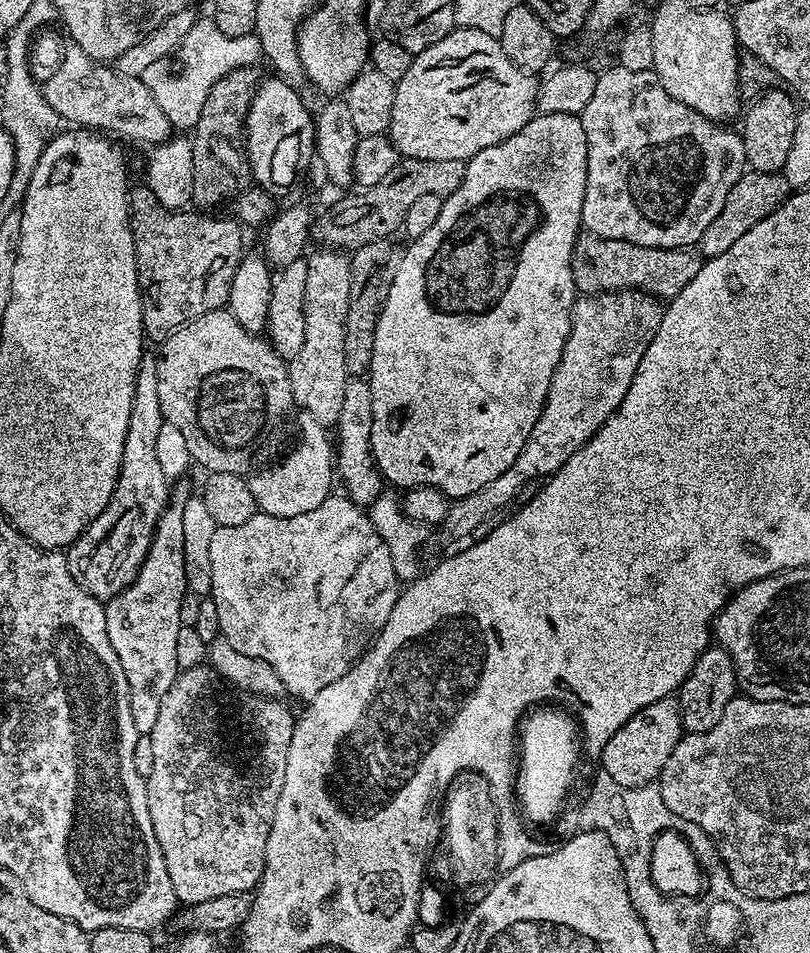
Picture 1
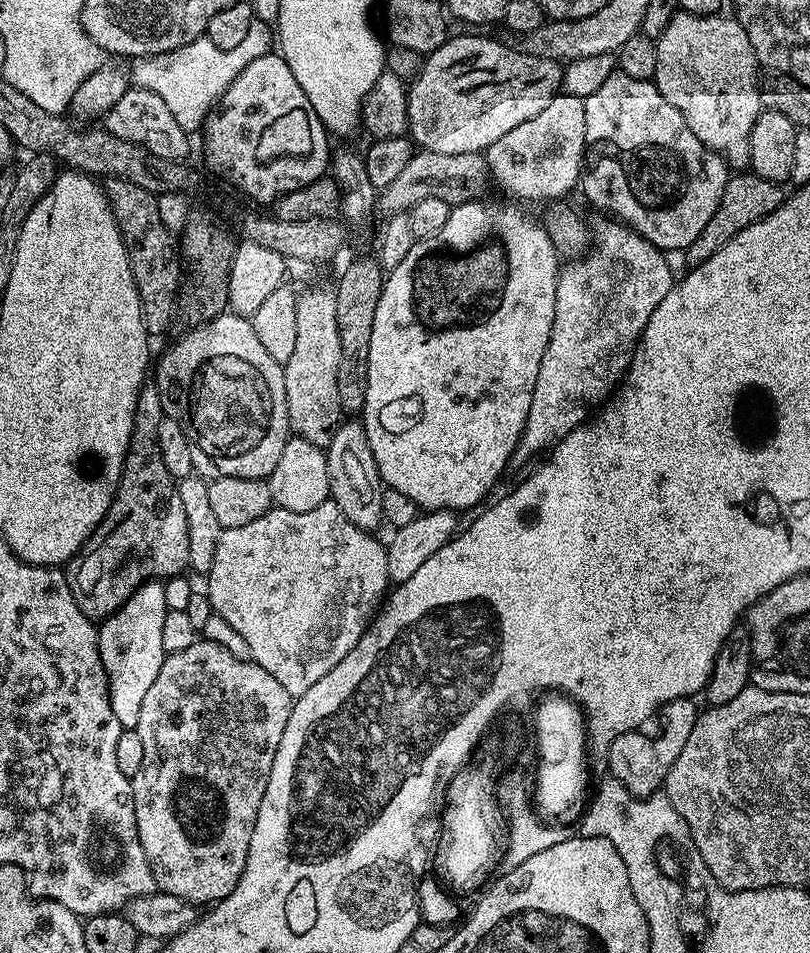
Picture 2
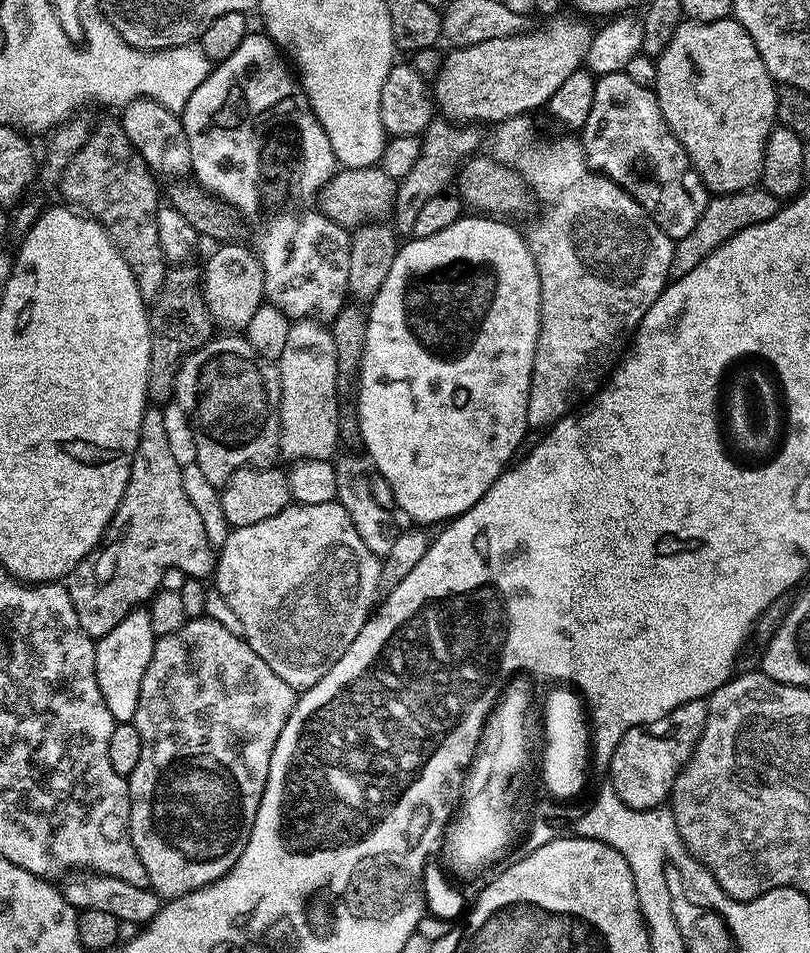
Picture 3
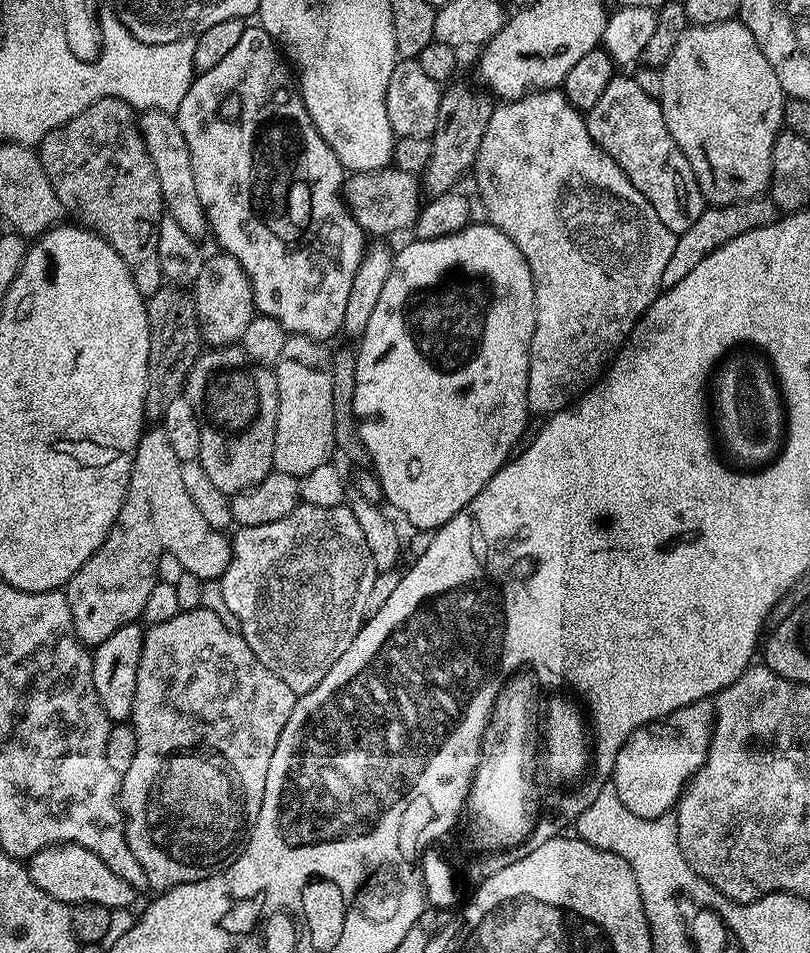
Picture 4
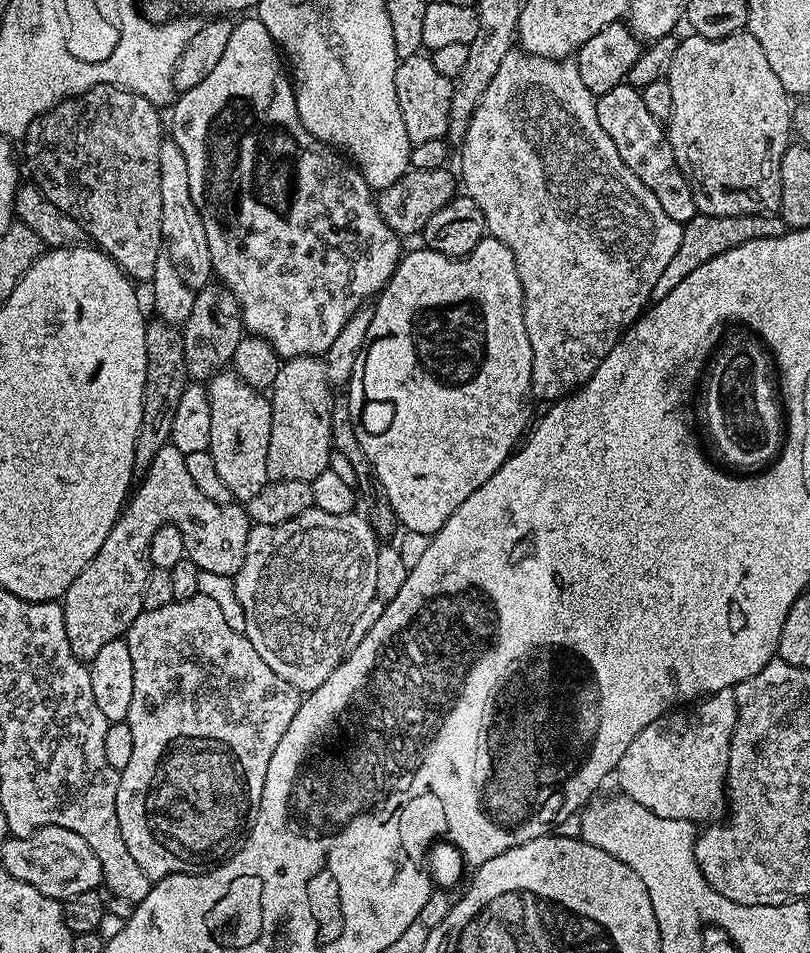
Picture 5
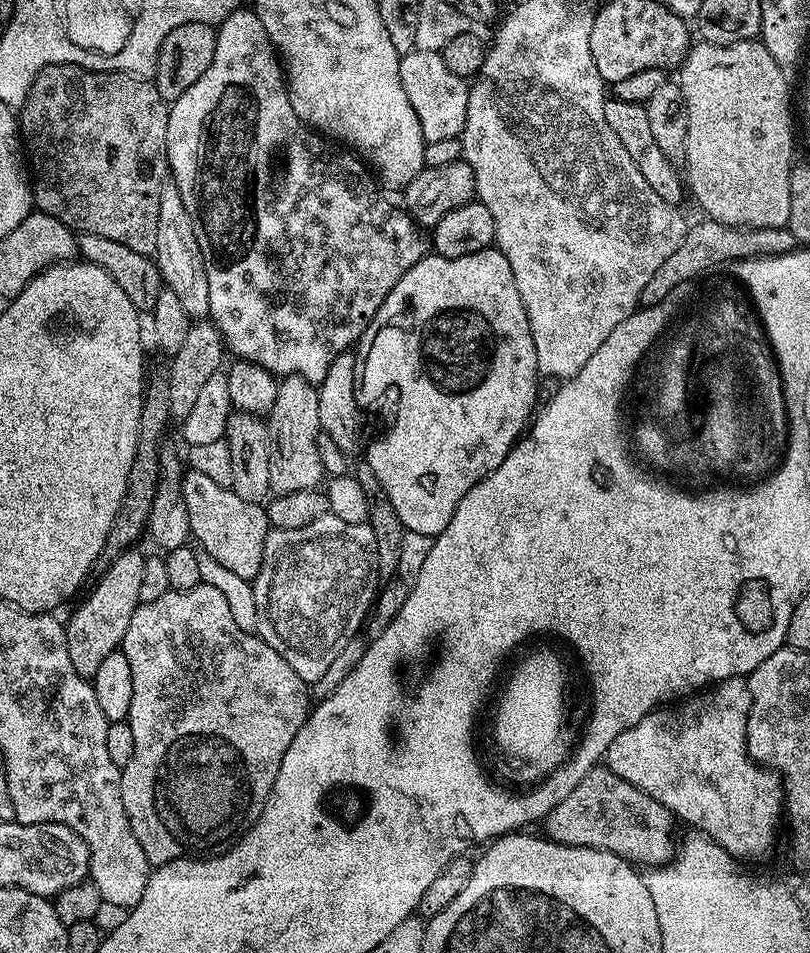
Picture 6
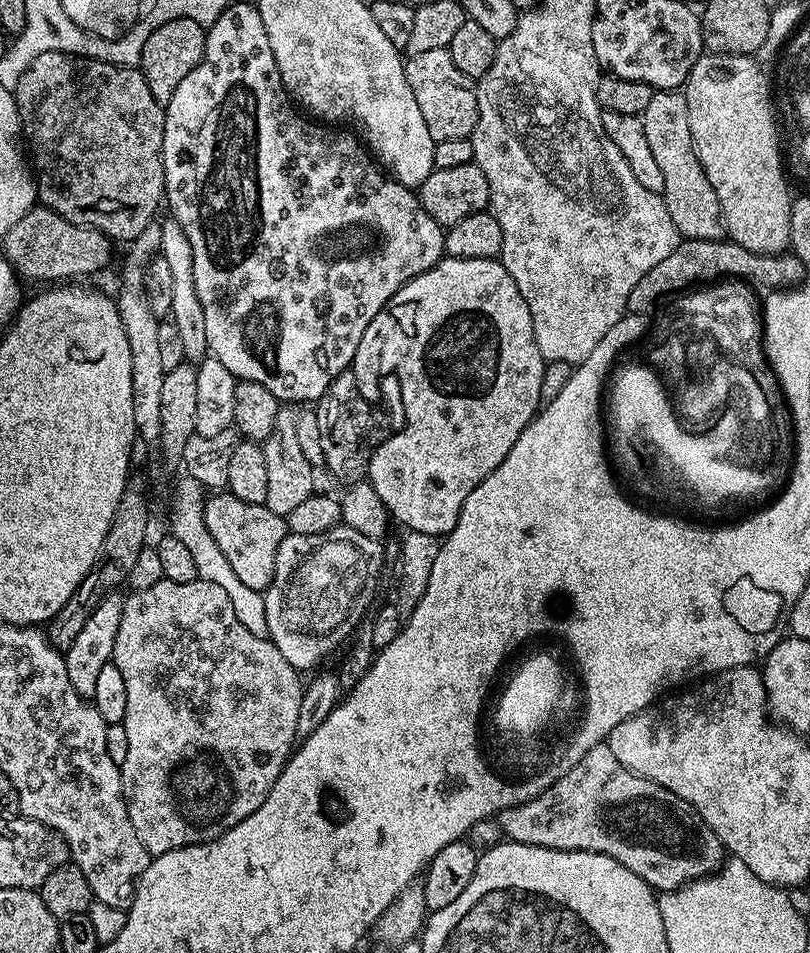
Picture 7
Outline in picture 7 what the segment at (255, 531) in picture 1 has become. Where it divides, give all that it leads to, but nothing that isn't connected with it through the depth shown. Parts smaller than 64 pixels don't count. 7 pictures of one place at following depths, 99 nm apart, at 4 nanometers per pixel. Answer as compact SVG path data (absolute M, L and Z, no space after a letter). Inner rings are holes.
M337 526L322 534L289 534L278 546L274 574L267 592L263 593L266 606L267 637L282 650L282 658L297 670L312 668L328 652L328 639L339 624L361 616L372 600L372 591L380 580L380 567L385 567L381 541L366 538L358 530Z

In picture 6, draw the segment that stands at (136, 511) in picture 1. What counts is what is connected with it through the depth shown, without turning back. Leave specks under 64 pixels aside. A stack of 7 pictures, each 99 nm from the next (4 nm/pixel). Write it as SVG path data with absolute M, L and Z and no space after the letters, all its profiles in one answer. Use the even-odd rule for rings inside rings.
M191 470L183 473L180 493L186 502L186 514L190 514L191 539L200 543L199 551L238 574L238 578L252 581L262 566L262 550L270 531L265 505L245 502L232 487L218 486L207 474ZM129 550L117 560L111 561L107 565L108 569L97 578L96 585L89 590L88 597L73 610L72 617L66 620L66 646L70 650L70 662L79 676L96 676L103 660L123 645L126 626L130 626L130 618L134 618L134 610L140 605L138 590L142 587L145 559L145 553L140 553L140 550Z

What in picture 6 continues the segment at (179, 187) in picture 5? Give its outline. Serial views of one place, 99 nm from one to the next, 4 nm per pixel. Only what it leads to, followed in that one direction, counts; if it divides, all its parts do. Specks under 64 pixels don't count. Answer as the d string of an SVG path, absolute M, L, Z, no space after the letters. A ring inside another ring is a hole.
M165 182L162 186L162 198L158 202L158 242L154 261L163 287L174 290L188 319L193 322L203 321L210 310L210 282L206 282L206 266L202 262L198 237L194 235L194 222L190 222L190 214L182 202L178 186L171 182Z

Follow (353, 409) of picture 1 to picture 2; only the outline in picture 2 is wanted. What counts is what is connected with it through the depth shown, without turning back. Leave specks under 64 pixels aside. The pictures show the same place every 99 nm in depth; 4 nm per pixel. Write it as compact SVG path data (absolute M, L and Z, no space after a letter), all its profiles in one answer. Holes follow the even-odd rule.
M348 418L340 423L334 438L327 446L329 497L363 532L372 532L384 524L382 494L386 487L380 478L378 462L374 462L374 450L370 450L370 438L366 438L363 419Z

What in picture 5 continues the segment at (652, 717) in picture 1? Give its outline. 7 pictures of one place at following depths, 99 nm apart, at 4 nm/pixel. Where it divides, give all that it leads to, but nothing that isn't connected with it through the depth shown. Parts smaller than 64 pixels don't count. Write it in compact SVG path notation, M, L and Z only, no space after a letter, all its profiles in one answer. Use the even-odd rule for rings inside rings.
M733 689L718 690L703 697L691 706L681 706L660 716L638 738L626 746L622 762L618 762L614 780L620 783L619 791L636 804L646 806L658 818L674 818L693 822L716 822L726 812L726 781L730 762L730 738L734 734L734 722L738 706Z

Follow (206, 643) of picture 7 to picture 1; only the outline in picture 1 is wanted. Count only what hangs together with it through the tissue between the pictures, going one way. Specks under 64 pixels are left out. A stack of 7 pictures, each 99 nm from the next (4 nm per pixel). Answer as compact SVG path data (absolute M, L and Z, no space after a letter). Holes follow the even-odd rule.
M211 667L185 668L176 677L176 681L162 698L162 706L158 710L158 722L154 722L154 730L150 733L154 746L154 770L146 777L148 782L148 805L150 806L150 822L154 822L154 838L158 838L158 846L162 846L162 858L166 858L166 870L170 873L170 886L174 886L174 894L181 905L210 902L214 898L222 898L226 894L251 893L257 887L264 873L264 859L266 858L266 838L270 838L272 815L280 797L282 778L286 770L286 758L290 750L290 738L294 723L293 713L288 713L288 708L276 698L249 699L248 716L252 719L252 732L260 739L260 744L248 744L244 736L236 736L231 740L224 736L220 723L224 716L212 697L212 678L214 672Z

